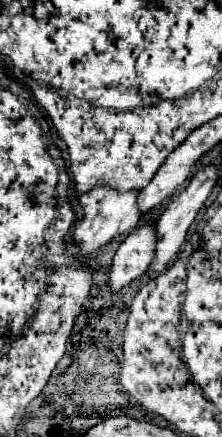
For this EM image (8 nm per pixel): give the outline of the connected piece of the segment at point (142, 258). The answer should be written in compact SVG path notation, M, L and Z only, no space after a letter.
M145 224L135 230L135 234L129 234L119 250L115 252L109 286L113 292L121 290L131 280L143 276L153 258L155 258L155 246L157 246L157 226Z

